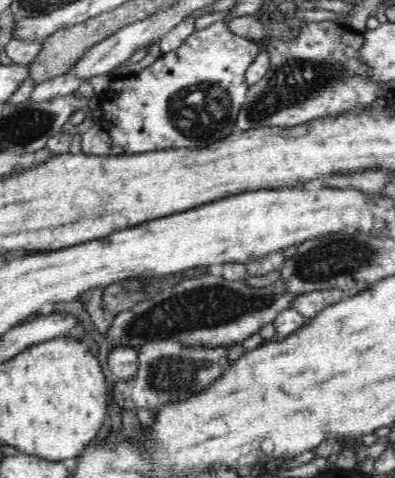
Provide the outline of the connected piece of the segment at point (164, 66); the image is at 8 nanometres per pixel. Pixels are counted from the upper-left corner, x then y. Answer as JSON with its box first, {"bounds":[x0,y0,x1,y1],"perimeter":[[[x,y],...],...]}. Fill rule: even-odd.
{"bounds":[95,21,258,154],"perimeter":[[[217,21],[210,24],[202,30],[193,31],[177,48],[171,52],[162,53],[151,65],[143,68],[136,74],[127,77],[118,78],[113,77],[107,83],[107,89],[104,90],[98,97],[95,98],[95,106],[101,110],[101,118],[99,121],[100,126],[108,133],[111,138],[112,144],[120,146],[123,153],[131,154],[145,154],[149,152],[157,152],[159,150],[179,150],[181,148],[201,148],[201,146],[209,146],[213,142],[219,142],[227,138],[233,132],[233,126],[236,126],[238,114],[241,110],[242,104],[246,99],[246,92],[248,91],[247,83],[245,83],[245,74],[251,63],[258,55],[257,43],[255,39],[245,38],[237,34],[233,34],[230,28],[226,25],[225,21]]]}

